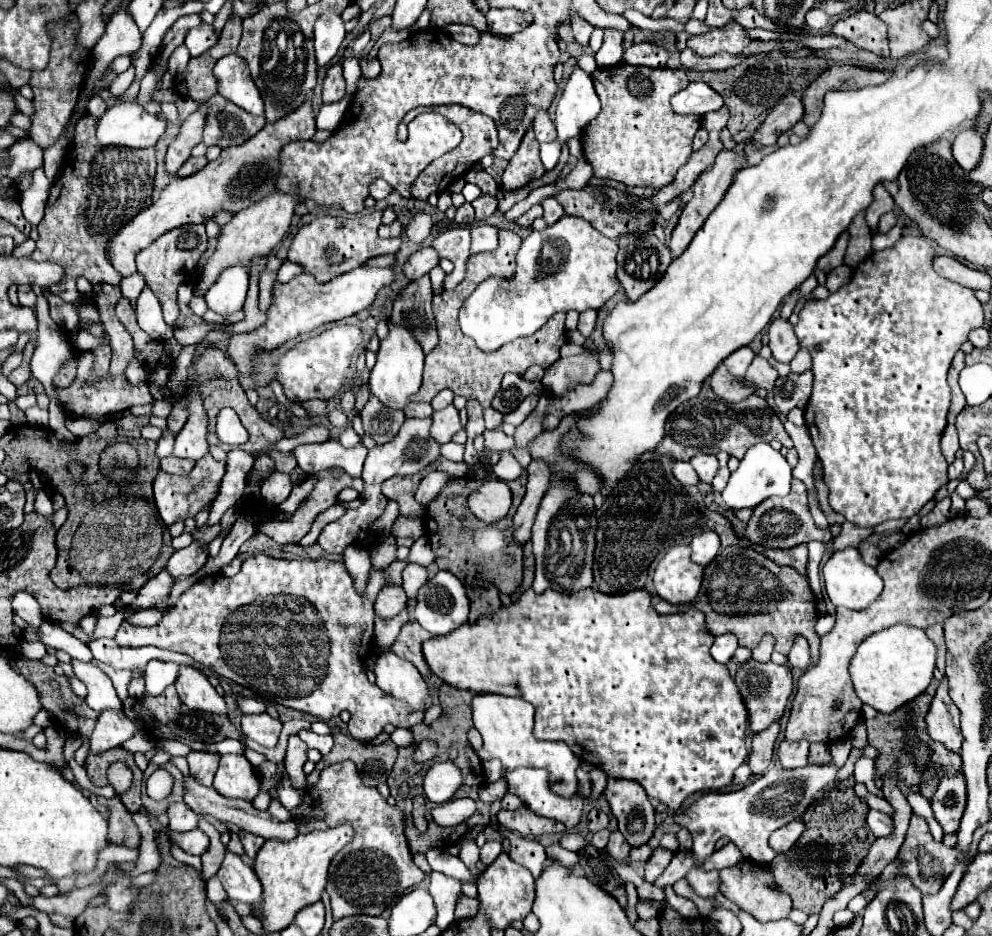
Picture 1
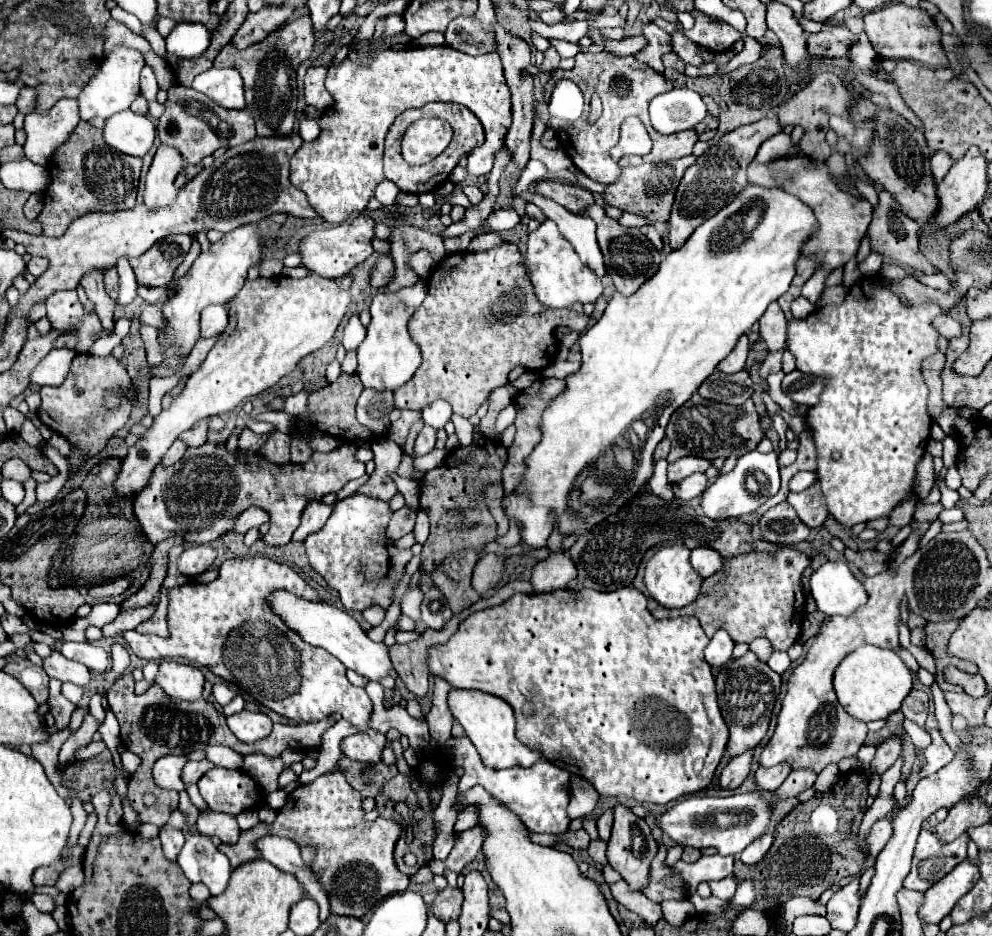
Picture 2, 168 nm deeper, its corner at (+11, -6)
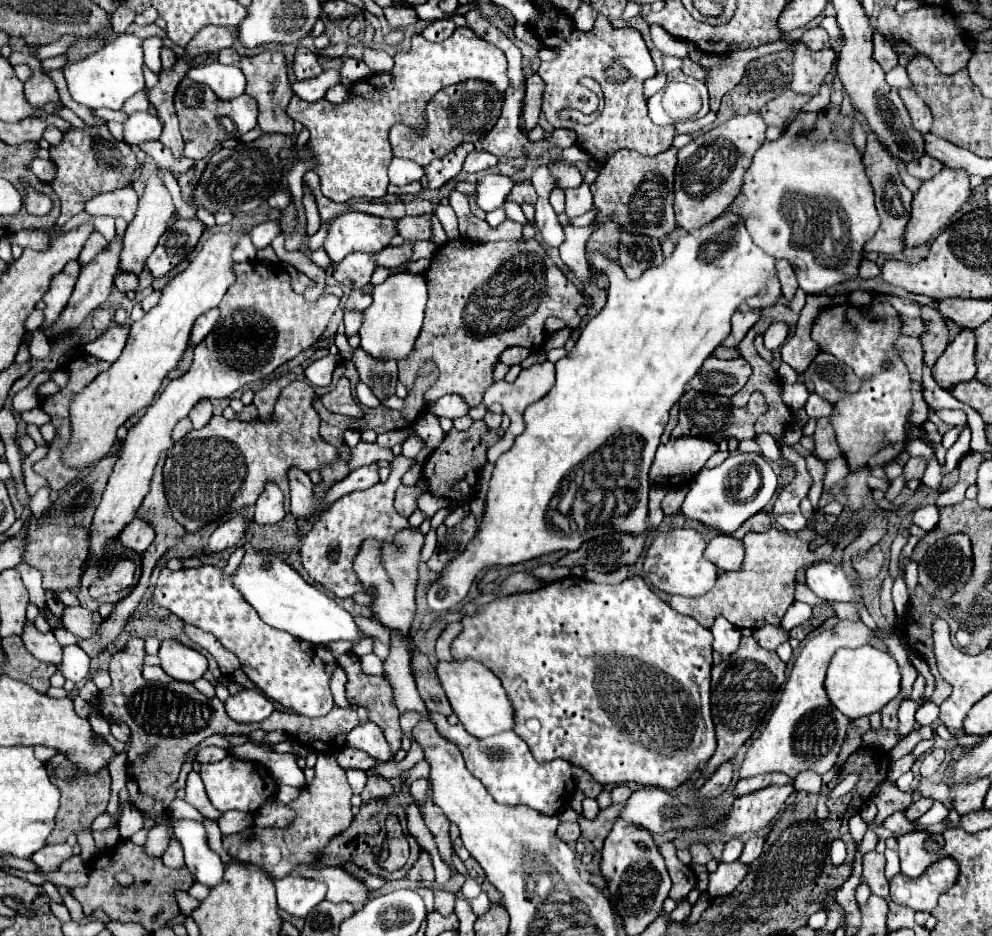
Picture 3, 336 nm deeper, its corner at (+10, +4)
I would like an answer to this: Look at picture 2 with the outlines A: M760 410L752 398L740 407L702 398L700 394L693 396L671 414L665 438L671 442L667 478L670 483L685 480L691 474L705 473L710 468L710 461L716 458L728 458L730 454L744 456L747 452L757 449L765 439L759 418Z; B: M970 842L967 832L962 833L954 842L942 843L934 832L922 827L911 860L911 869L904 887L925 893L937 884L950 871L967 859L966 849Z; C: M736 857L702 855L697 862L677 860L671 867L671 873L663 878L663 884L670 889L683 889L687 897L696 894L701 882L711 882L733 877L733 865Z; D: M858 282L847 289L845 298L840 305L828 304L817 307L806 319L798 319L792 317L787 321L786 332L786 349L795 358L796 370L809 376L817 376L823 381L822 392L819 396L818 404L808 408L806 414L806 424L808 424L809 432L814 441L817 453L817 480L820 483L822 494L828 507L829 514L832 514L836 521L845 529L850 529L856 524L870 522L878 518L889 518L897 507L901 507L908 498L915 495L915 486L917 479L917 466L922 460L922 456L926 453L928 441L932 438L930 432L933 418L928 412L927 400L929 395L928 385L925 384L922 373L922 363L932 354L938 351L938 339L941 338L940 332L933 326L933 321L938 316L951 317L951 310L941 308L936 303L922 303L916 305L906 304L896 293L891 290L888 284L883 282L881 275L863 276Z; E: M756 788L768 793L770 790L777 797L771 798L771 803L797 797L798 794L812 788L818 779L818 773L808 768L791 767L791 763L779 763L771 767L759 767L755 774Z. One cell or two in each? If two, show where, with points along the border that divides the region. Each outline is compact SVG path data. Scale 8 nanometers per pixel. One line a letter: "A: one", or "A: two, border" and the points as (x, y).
A: two, border (709, 461), (704, 457), (685, 455), (669, 465)
B: one
C: one
D: one
E: two, border (792, 768), (783, 781), (773, 793)

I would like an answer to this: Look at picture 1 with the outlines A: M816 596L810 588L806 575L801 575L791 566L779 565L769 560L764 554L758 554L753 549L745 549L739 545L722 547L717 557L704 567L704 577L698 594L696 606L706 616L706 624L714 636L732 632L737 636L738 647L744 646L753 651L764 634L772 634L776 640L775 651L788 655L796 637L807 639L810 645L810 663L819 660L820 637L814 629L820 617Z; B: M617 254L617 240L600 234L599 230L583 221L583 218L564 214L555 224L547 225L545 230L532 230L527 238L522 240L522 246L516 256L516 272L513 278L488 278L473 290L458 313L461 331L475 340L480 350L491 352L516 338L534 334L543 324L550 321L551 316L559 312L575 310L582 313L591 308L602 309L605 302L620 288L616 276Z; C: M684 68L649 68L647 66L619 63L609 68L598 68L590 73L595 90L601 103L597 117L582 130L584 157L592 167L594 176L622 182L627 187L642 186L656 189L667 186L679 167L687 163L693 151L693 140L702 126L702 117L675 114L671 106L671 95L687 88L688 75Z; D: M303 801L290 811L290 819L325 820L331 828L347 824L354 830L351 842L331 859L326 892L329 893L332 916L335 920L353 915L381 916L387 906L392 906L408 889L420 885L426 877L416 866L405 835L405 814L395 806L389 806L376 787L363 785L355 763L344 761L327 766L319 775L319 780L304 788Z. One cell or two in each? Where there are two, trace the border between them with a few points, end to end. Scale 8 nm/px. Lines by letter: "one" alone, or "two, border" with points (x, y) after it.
A: one
B: one
C: one
D: one

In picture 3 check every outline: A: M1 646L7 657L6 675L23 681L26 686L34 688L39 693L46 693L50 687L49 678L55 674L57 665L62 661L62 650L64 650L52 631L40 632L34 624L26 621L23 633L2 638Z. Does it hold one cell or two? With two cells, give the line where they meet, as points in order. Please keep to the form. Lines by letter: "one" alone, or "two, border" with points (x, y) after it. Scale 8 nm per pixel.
A: two, border (20, 635), (24, 647), (32, 655), (41, 661), (47, 661), (56, 665)

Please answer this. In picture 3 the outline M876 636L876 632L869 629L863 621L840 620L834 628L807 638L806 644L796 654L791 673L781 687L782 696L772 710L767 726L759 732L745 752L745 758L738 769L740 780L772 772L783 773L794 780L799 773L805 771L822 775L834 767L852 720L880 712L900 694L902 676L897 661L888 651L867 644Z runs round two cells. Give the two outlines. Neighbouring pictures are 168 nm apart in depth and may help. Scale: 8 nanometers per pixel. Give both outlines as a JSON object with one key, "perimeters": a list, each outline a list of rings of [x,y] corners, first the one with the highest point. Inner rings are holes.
{"perimeters":[[[[840,620],[834,628],[807,638],[806,644],[796,654],[791,673],[781,687],[782,696],[772,710],[767,726],[745,752],[738,769],[740,780],[772,772],[783,773],[794,780],[805,771],[822,775],[834,767],[846,730],[852,721],[829,702],[824,687],[827,665],[840,649],[860,648],[876,636],[876,632],[863,621]]],[[[868,644],[860,648],[843,648],[835,652],[829,665],[824,687],[829,702],[851,721],[880,712],[886,704],[900,694],[901,671],[897,661],[888,651]]]]}

